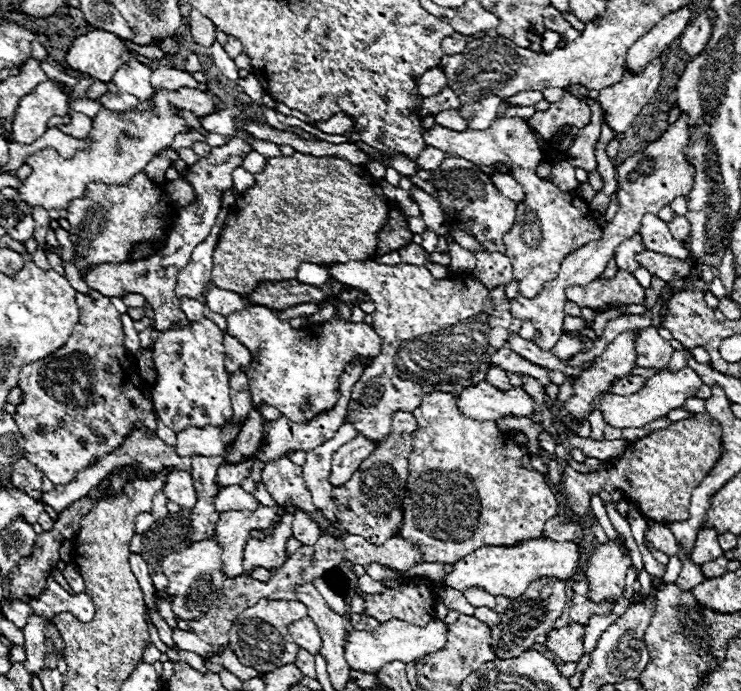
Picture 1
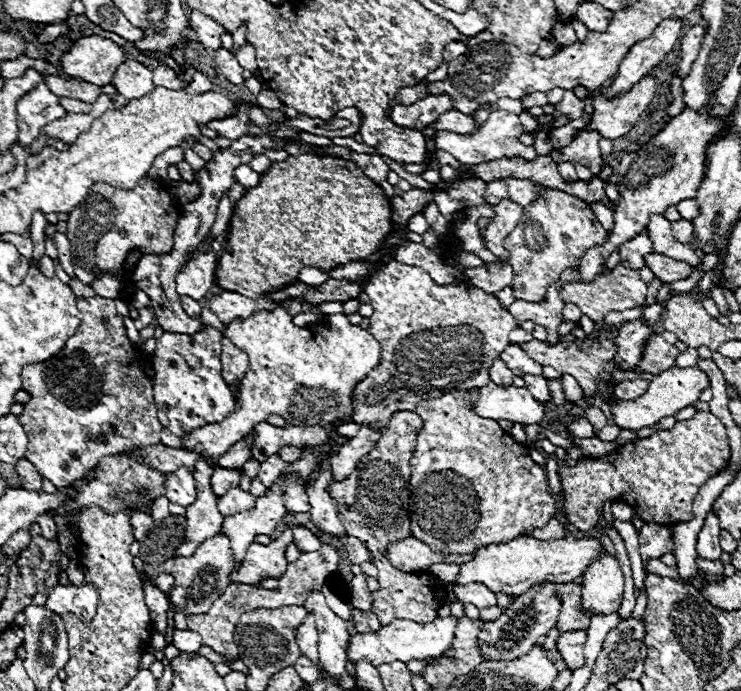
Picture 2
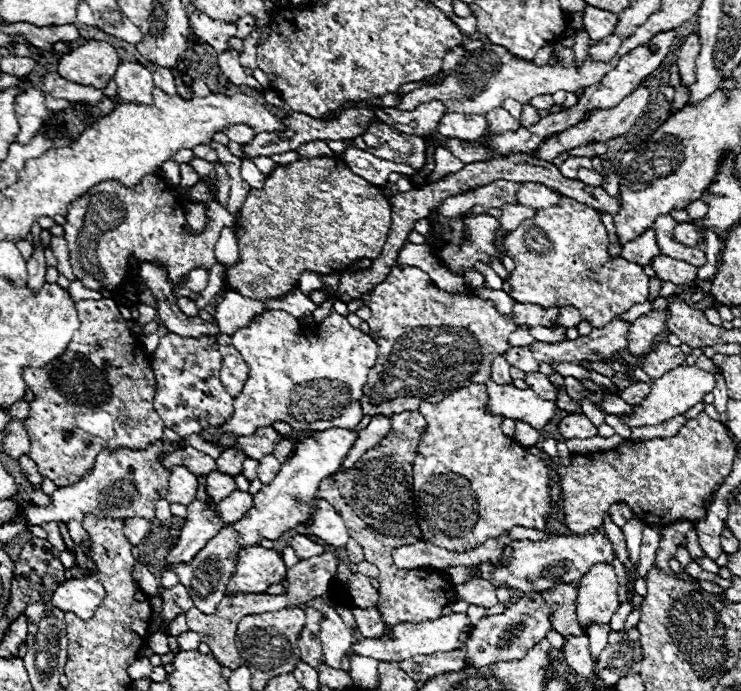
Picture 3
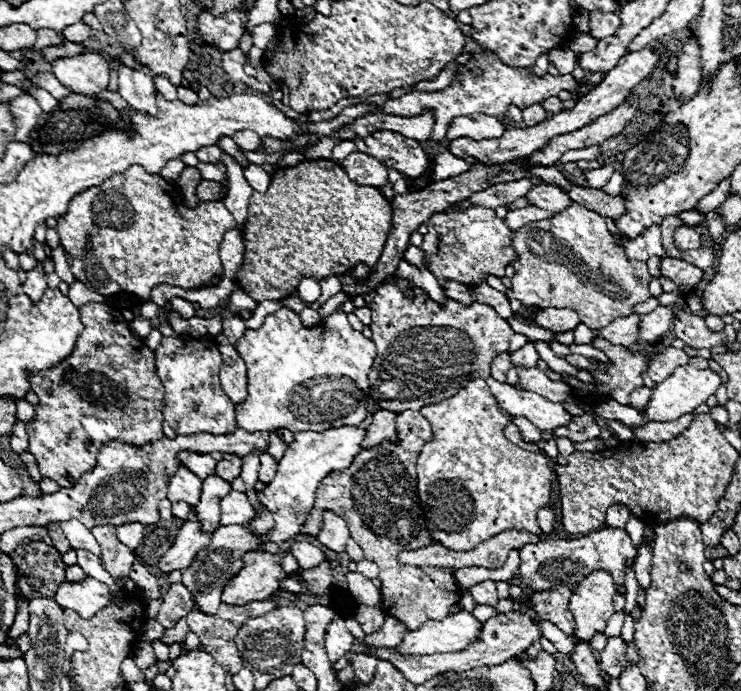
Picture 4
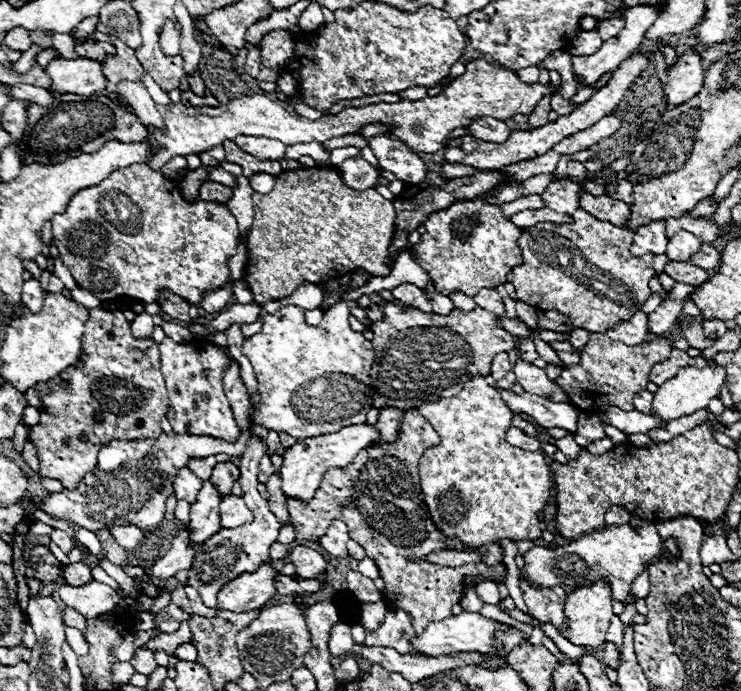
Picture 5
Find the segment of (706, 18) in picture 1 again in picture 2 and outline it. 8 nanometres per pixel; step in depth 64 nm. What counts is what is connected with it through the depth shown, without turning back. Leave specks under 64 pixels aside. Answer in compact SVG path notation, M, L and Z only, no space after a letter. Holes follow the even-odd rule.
M692 26L682 38L680 38L680 72L682 76L686 76L690 72L692 62L696 60L700 48L702 48L702 40L704 40L704 26Z

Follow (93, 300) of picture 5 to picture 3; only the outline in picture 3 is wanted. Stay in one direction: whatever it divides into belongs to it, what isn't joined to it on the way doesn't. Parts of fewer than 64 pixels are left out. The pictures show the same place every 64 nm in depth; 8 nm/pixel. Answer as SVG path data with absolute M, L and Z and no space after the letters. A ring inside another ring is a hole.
M74 280L74 282L70 282L70 296L74 298L74 302L80 302L80 300L84 300L84 298L102 298L102 294L100 292L96 292L96 290L90 290L90 288L86 288L80 280Z

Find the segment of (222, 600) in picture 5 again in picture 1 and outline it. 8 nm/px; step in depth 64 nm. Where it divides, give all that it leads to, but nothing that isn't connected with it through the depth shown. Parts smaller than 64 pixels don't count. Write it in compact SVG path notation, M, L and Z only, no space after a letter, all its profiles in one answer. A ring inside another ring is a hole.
M290 500L282 506L286 516L280 518L280 522L270 530L270 534L262 540L250 538L244 548L244 574L248 576L256 566L262 568L274 568L280 566L286 560L286 542L292 536L292 514L294 506Z

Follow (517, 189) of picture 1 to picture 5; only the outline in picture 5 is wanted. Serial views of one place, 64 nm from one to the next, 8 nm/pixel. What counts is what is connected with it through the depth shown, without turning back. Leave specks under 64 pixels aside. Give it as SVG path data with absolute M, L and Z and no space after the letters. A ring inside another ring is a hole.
M560 180L560 182L548 184L548 188L540 194L540 198L546 208L554 208L556 212L572 214L580 206L578 192L582 192L578 184L572 184L570 180Z

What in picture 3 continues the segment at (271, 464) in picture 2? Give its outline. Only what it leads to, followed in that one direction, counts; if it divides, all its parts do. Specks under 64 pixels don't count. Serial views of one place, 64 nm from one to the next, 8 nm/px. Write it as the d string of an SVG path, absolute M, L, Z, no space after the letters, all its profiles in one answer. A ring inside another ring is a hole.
M272 454L264 456L262 462L260 462L260 466L258 466L258 480L262 484L270 484L272 478L278 474L278 470L280 470L280 462Z

